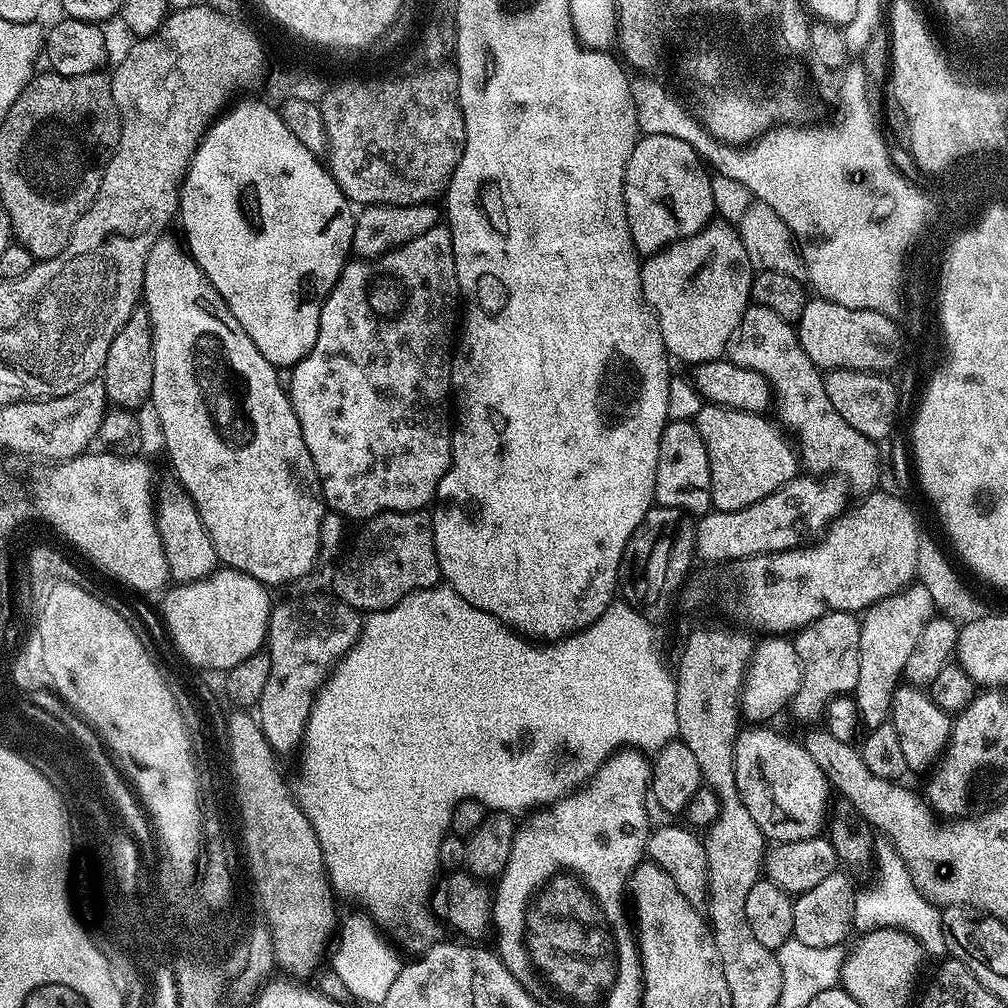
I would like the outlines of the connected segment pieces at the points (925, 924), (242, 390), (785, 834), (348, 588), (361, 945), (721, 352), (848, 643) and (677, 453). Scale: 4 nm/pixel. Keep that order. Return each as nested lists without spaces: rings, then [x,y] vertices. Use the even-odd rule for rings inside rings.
[[[876,838],[873,839],[872,842],[872,857],[871,859],[874,861],[874,865],[876,864],[876,877],[873,878],[872,881],[869,882],[868,888],[872,892],[864,892],[861,891],[858,896],[858,920],[859,923],[862,925],[863,923],[865,924],[865,929],[868,930],[876,930],[879,928],[897,928],[902,932],[908,932],[909,935],[912,937],[915,937],[917,940],[920,942],[920,947],[924,949],[925,953],[929,957],[932,956],[940,956],[943,957],[945,953],[948,951],[948,947],[946,946],[946,938],[944,937],[944,931],[942,930],[942,922],[940,921],[940,917],[942,915],[941,909],[937,907],[937,905],[933,904],[932,901],[927,900],[922,893],[916,889],[914,886],[914,882],[912,881],[912,875],[908,873],[906,870],[906,866],[902,862],[902,858],[897,854],[896,852],[896,847],[892,845],[892,841],[887,839],[887,838]]]
[[[161,238],[154,242],[153,248],[156,252],[150,250],[149,258],[152,259],[152,264],[146,262],[147,280],[142,293],[143,301],[148,309],[148,316],[152,319],[152,341],[154,342],[154,382],[152,383],[152,395],[150,397],[150,405],[156,411],[156,416],[160,419],[160,432],[164,435],[164,448],[168,451],[168,456],[172,459],[172,468],[176,471],[176,476],[180,479],[180,484],[183,491],[196,504],[198,514],[202,518],[202,526],[206,526],[206,534],[210,534],[210,542],[216,551],[217,561],[221,565],[236,568],[240,572],[250,574],[259,584],[265,586],[273,586],[272,584],[288,584],[291,580],[300,580],[312,567],[316,564],[316,559],[321,559],[320,551],[320,531],[323,528],[323,518],[326,515],[326,505],[324,502],[324,493],[320,491],[320,475],[314,470],[314,458],[310,458],[310,450],[306,450],[306,438],[302,438],[302,426],[298,422],[298,418],[292,409],[291,399],[286,391],[285,386],[280,384],[277,376],[277,369],[271,364],[267,358],[260,355],[258,346],[254,346],[254,342],[250,342],[250,338],[246,334],[246,330],[242,330],[242,326],[238,326],[238,318],[234,318],[234,314],[230,314],[230,310],[226,306],[226,302],[222,298],[222,294],[218,294],[218,290],[214,290],[212,283],[206,278],[206,274],[194,262],[194,258],[189,256],[187,251],[182,247],[181,241],[168,240],[169,238]]]
[[[752,726],[749,732],[741,731],[732,752],[738,790],[746,810],[750,810],[750,818],[758,822],[764,837],[776,844],[821,835],[829,815],[828,780],[799,739],[791,740],[768,727],[772,726]]]
[[[427,511],[379,512],[378,515],[370,516],[363,521],[359,528],[360,533],[353,538],[352,549],[344,560],[344,568],[338,569],[332,576],[330,592],[336,599],[346,602],[361,614],[371,614],[392,608],[411,592],[417,592],[423,588],[434,588],[441,583],[432,518]]]
[[[367,911],[352,912],[343,917],[338,928],[338,935],[331,949],[332,959],[330,965],[338,972],[350,994],[357,1000],[365,1000],[368,1004],[383,1005],[386,994],[390,994],[390,986],[394,986],[394,978],[398,978],[402,967],[402,959],[384,941],[381,929],[376,920]],[[337,939],[337,940],[336,940]],[[336,944],[336,949],[335,948]]]
[[[725,222],[710,223],[698,235],[677,241],[671,248],[645,259],[640,265],[642,290],[658,318],[662,342],[669,357],[677,356],[682,363],[691,366],[721,359],[727,353],[730,334],[738,330],[738,322],[742,322],[742,314],[746,314],[752,300],[753,275],[754,269],[739,231]]]
[[[827,612],[822,618],[805,624],[795,633],[794,643],[804,671],[802,686],[793,698],[790,712],[802,720],[816,722],[835,696],[852,694],[858,682],[858,642],[860,620],[850,612]]]
[[[672,418],[664,427],[658,450],[654,500],[659,507],[678,508],[684,514],[693,512],[693,517],[696,518],[703,516],[705,512],[713,511],[710,458],[706,454],[706,442],[702,442],[702,434],[698,434],[691,419]]]

